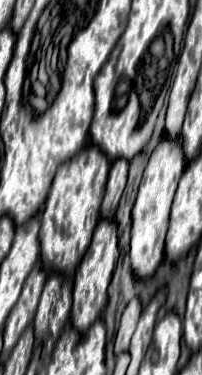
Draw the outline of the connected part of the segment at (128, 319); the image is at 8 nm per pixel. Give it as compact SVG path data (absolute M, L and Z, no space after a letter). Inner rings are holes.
M132 298L128 302L128 306L124 308L124 312L122 312L122 318L120 318L120 326L118 326L116 342L114 342L114 352L116 354L128 350L128 344L130 344L130 338L132 338L132 334L136 330L136 322L140 318L140 312L142 312L140 300L138 298Z

